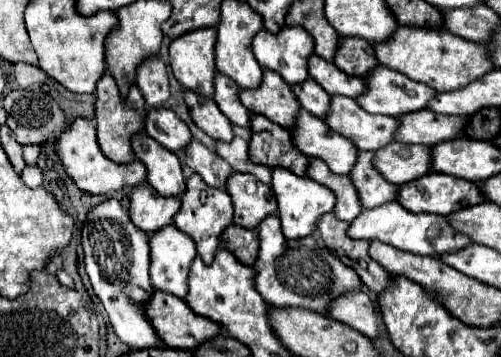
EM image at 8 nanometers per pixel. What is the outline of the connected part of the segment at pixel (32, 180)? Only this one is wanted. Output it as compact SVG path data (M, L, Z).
M27 166L27 168L23 170L21 178L23 178L23 182L25 182L29 188L37 188L37 186L41 186L41 182L43 182L43 174L41 174L39 166Z

